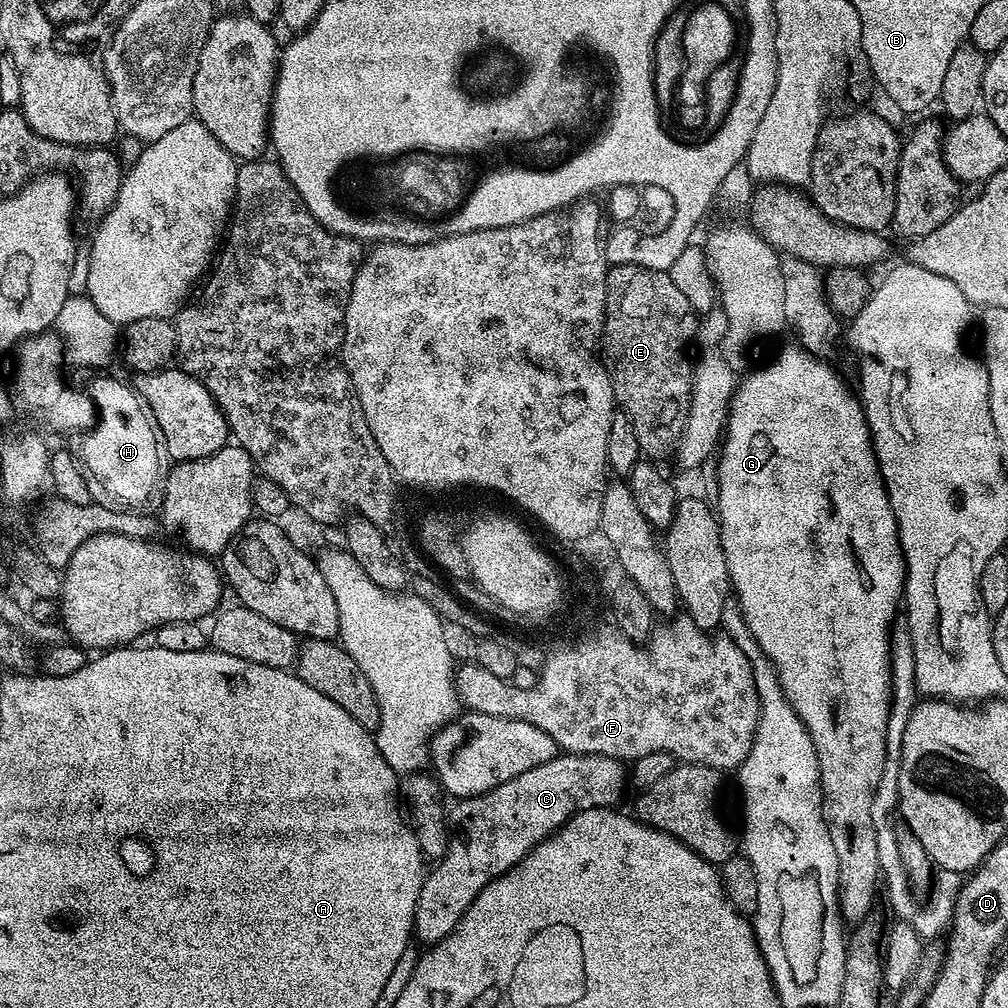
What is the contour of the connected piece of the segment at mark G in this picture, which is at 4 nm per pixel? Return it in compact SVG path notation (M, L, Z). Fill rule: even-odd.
M803 347L784 348L772 361L769 362L765 368L753 367L739 381L736 393L732 395L732 404L728 407L728 422L726 425L726 435L722 440L722 447L718 452L718 460L720 456L720 465L716 468L716 500L714 499L714 511L720 521L720 537L722 538L722 550L726 554L726 566L728 567L728 579L730 581L731 591L734 593L735 603L739 604L740 612L744 615L746 626L750 630L750 634L758 642L761 652L768 661L772 663L776 670L776 677L780 680L780 685L784 691L784 697L790 702L790 706L794 710L794 714L798 714L798 718L806 726L806 730L810 734L810 738L814 742L814 750L818 754L818 770L820 771L820 789L822 790L822 798L824 799L824 821L828 827L830 834L830 842L834 842L834 854L838 854L838 894L840 895L840 914L845 921L856 920L855 922L863 921L867 916L868 908L876 900L876 888L878 892L878 881L881 879L880 863L878 862L878 846L876 845L876 831L874 830L874 822L870 814L870 806L874 798L874 790L878 786L878 778L882 778L882 770L884 769L885 758L885 742L886 742L886 722L888 721L888 711L890 710L890 702L892 701L892 688L888 685L890 682L890 654L888 653L888 643L892 637L892 622L897 619L899 609L902 604L902 597L904 595L904 555L900 549L900 539L898 538L898 530L896 529L896 519L894 518L894 510L890 506L890 498L888 492L884 489L884 479L880 473L880 467L876 461L876 451L872 448L872 431L868 429L868 419L864 417L864 406L859 399L847 388L846 385L840 381L840 376L834 369L828 365L828 362L818 362L817 357L811 356Z

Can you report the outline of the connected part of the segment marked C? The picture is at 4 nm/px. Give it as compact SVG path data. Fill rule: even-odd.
M570 752L567 754L558 754L554 758L550 758L550 762L542 762L542 766L534 766L534 770L526 770L526 774L518 774L518 778L510 778L510 782L502 782L502 786L495 788L493 792L486 794L478 794L477 796L470 796L459 801L460 804L456 808L456 826L450 832L450 839L448 841L447 851L444 854L444 859L435 865L436 868L425 875L422 882L422 890L418 894L418 906L414 910L414 926L412 931L415 939L421 940L424 946L431 946L442 942L442 938L449 936L454 930L454 926L458 926L460 919L466 914L466 910L474 902L474 898L478 898L478 894L490 882L494 882L502 874L506 874L510 869L522 862L522 858L526 858L530 852L534 850L534 846L538 846L548 836L554 832L559 832L568 819L572 816L577 816L582 810L590 810L591 808L610 808L619 805L619 800L624 796L624 776L626 780L626 768L621 761L610 758L609 756L599 756L598 754L578 754L577 752Z

